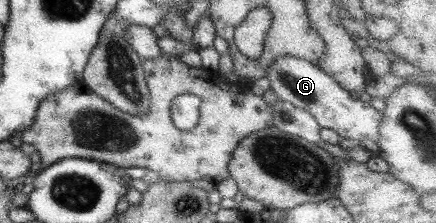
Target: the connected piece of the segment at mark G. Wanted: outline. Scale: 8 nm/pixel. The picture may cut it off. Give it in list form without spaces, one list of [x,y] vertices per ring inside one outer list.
[[[289,55],[277,57],[265,71],[265,78],[269,82],[269,88],[274,90],[281,101],[289,102],[292,106],[305,110],[320,128],[333,130],[341,139],[351,138],[357,142],[372,140],[376,143],[380,138],[378,130],[384,116],[382,112],[371,108],[365,96],[352,100],[349,93],[337,85],[337,82],[306,60]]]

